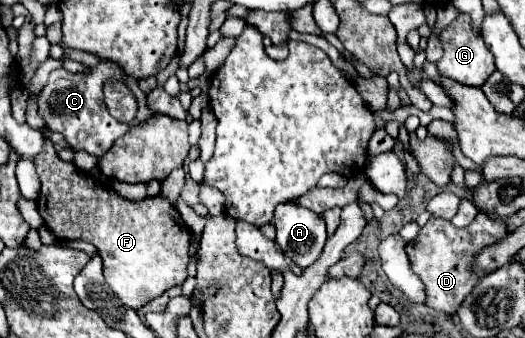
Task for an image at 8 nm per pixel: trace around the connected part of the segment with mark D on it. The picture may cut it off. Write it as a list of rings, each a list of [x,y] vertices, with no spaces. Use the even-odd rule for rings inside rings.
[[[482,213],[476,215],[476,219],[468,227],[454,227],[450,221],[442,219],[430,219],[418,233],[414,241],[406,245],[406,253],[410,257],[414,273],[422,279],[426,287],[426,305],[440,311],[440,313],[456,313],[458,303],[472,291],[474,283],[478,283],[478,275],[470,273],[470,263],[476,251],[482,247],[498,241],[500,235],[506,233],[506,225],[502,221],[494,221]]]

